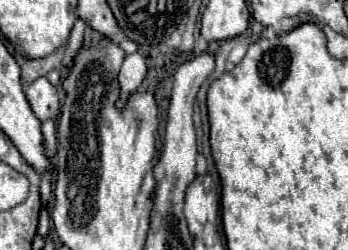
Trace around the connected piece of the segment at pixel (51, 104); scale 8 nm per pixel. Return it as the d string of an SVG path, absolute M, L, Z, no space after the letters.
M38 77L30 85L26 85L24 93L26 93L26 99L28 99L34 115L40 121L54 119L58 115L58 111L60 111L58 93L56 93L56 87L46 77Z

